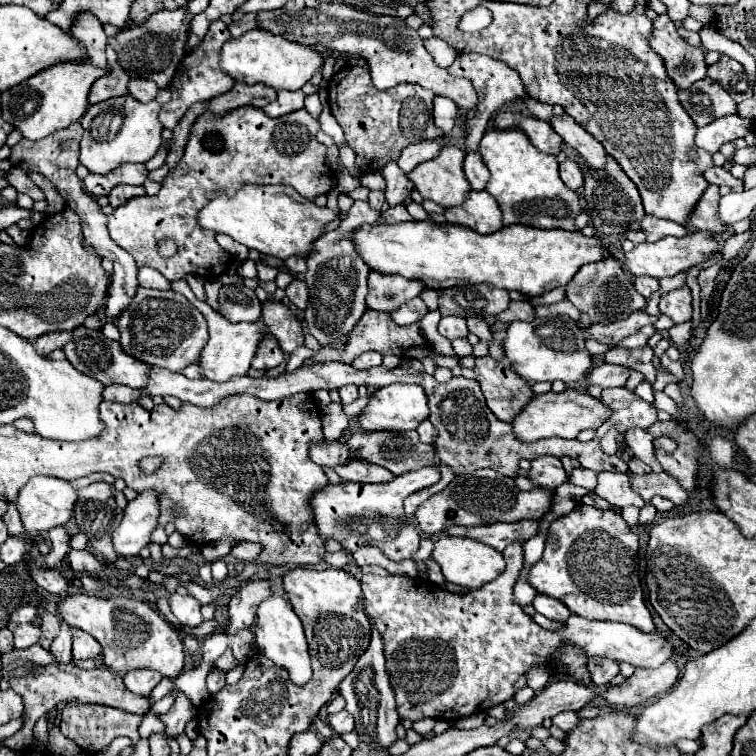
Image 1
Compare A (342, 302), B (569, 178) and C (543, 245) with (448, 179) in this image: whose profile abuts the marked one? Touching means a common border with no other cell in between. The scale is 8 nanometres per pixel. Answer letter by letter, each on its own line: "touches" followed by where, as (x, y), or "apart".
A: apart
B: apart
C: apart

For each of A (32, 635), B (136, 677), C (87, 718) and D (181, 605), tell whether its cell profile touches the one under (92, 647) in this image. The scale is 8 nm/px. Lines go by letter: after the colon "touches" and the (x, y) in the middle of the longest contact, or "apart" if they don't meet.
A: apart
B: apart
C: apart
D: apart

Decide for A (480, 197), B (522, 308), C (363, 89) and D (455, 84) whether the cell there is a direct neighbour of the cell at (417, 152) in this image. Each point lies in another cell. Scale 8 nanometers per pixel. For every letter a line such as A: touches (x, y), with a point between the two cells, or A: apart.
A: apart
B: apart
C: touches (417, 142)
D: apart

